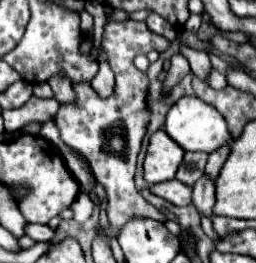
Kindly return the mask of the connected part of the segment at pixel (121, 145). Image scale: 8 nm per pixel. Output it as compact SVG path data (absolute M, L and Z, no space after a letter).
M125 20L125 22L109 22L105 24L101 38L101 52L107 54L107 62L115 74L115 92L109 98L101 98L89 82L75 82L75 102L61 104L55 116L55 124L61 132L61 140L79 150L89 162L97 176L97 180L105 186L109 196L109 220L111 228L103 228L105 234L115 236L115 232L133 216L147 216L153 220L165 222L167 218L153 208L149 202L141 198L133 184L137 154L141 148L141 140L149 126L149 106L147 106L147 88L149 78L145 72L135 68L133 58L139 54L147 54L151 50L165 52L169 48L169 40L151 32L145 22Z

